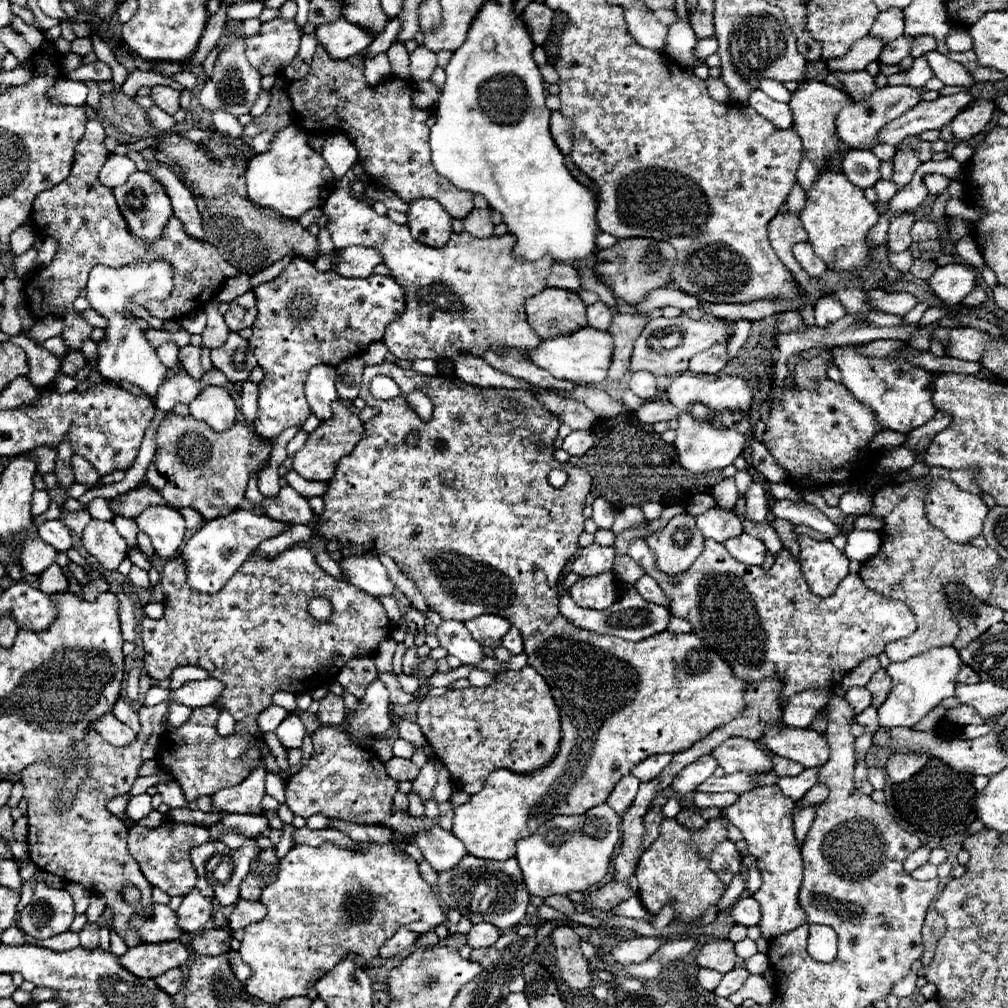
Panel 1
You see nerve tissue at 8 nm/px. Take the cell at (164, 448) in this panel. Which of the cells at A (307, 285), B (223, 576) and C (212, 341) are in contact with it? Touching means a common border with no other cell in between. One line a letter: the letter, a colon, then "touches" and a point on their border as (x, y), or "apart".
A: touches (258, 433)
B: touches (221, 516)
C: apart

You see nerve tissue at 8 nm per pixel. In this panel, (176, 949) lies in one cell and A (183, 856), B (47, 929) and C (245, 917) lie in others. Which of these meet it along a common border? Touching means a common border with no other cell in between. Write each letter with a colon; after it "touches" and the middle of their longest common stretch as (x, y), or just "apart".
A: apart
B: apart
C: apart

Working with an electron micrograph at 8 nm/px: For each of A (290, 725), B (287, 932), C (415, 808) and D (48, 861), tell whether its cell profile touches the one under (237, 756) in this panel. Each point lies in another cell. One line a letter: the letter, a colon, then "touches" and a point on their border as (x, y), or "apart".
A: apart
B: apart
C: apart
D: touches (202, 705)

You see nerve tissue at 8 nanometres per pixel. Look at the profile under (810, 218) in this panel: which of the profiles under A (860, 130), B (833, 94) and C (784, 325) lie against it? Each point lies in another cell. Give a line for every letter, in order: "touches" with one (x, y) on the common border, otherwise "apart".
A: apart
B: touches (815, 178)
C: apart

